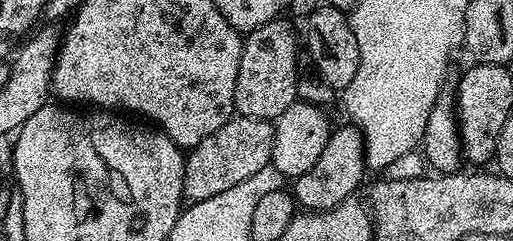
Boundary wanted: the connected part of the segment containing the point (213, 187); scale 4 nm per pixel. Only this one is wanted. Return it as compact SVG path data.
M233 115L214 135L194 146L184 162L184 196L189 202L211 199L222 191L230 191L242 179L250 179L262 167L272 164L274 151L273 122L257 117Z

